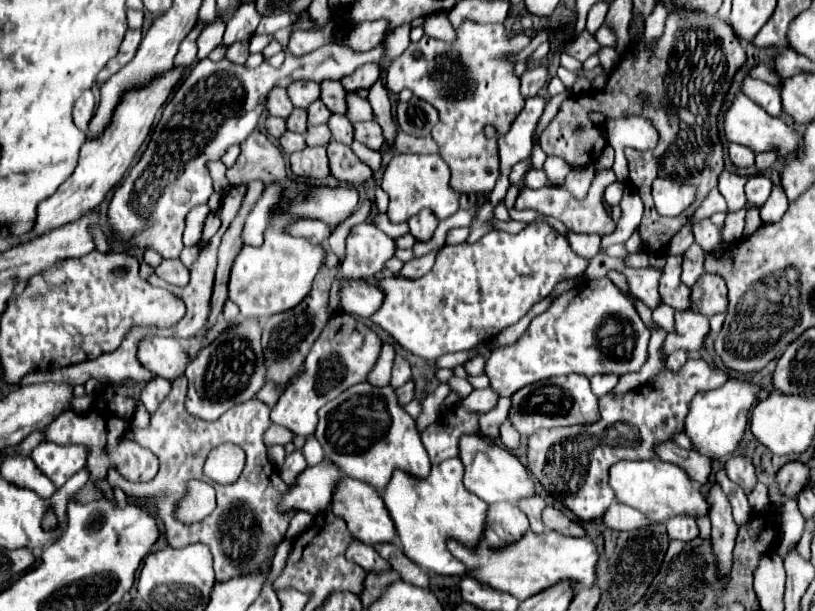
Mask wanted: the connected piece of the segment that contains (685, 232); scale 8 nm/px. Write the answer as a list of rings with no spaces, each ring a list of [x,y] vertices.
[[[684,226],[684,228],[672,238],[672,242],[668,244],[668,252],[670,252],[670,254],[682,254],[692,242],[694,242],[692,228],[690,228],[690,226]]]

